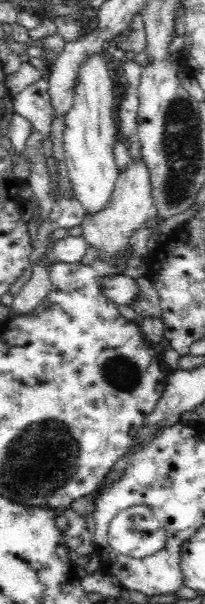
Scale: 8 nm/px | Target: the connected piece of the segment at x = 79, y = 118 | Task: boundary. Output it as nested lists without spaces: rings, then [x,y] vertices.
[[[103,48],[101,52],[88,56],[80,64],[73,89],[73,105],[64,114],[63,153],[74,195],[86,213],[103,209],[120,174],[113,161],[113,145],[119,134],[113,120],[117,103],[113,98],[113,73],[109,71],[106,61],[108,54],[109,51]]]

